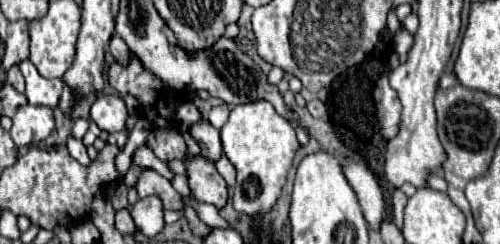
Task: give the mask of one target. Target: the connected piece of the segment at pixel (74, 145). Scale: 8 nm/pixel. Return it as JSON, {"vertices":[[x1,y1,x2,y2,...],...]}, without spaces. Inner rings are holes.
{"vertices":[[70,137,68,139,68,151,70,151,70,155,80,163,80,165,90,165,92,161,90,161,90,157,88,157,88,153,86,153,86,147,84,147,84,143,82,141,78,141,78,139,74,139,74,137]]}

